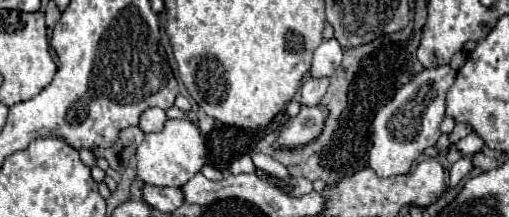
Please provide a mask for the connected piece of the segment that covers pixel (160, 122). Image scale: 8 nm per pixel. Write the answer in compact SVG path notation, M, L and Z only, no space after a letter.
M150 107L146 109L142 115L140 115L140 121L138 121L138 127L144 131L144 133L150 133L150 131L162 131L164 127L164 121L166 121L166 113L158 107Z

